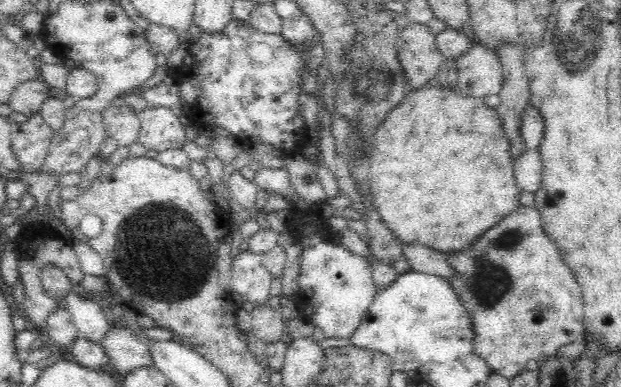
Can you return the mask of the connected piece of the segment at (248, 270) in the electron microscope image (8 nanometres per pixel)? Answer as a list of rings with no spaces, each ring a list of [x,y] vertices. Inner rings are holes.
[[[250,250],[239,252],[232,262],[231,287],[239,301],[264,304],[269,300],[273,277],[262,263],[262,255]]]

